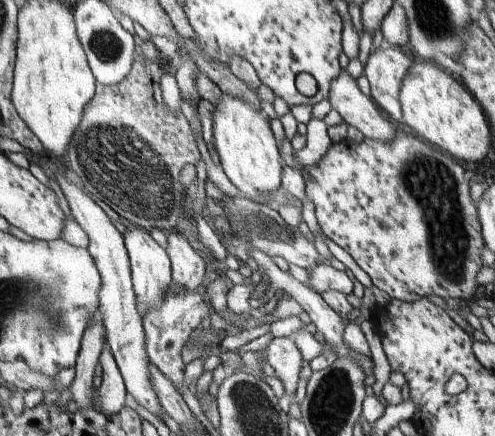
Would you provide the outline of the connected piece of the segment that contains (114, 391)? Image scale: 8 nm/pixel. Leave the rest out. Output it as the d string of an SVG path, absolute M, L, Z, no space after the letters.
M107 343L103 345L103 351L99 355L99 363L103 368L103 381L99 388L99 401L95 407L97 407L97 412L111 418L115 413L120 413L123 407L126 407L126 389Z

